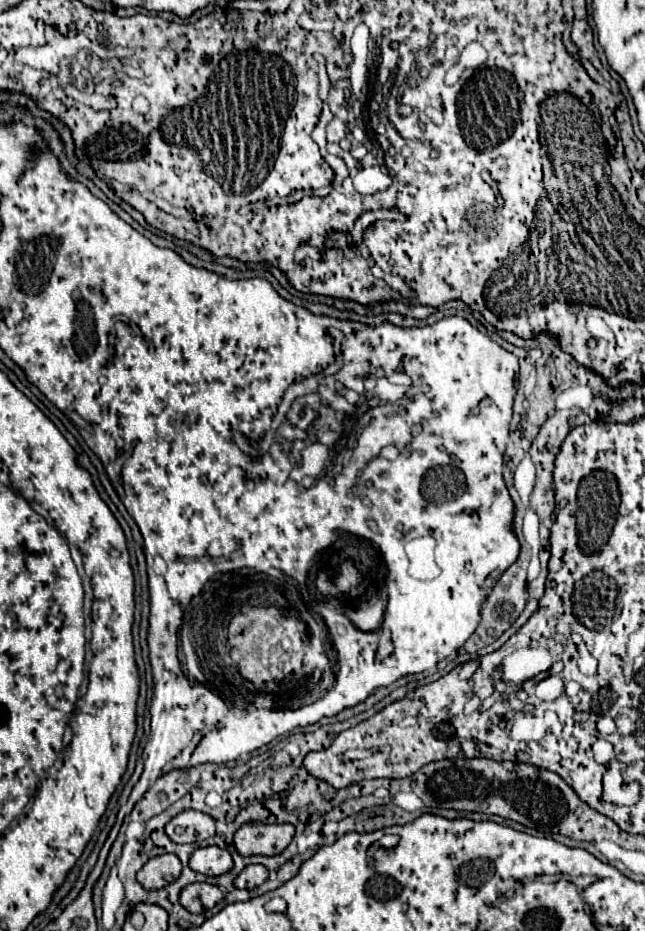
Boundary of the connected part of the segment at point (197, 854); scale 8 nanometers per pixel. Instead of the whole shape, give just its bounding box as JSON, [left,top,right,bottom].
[190,845,234,877]

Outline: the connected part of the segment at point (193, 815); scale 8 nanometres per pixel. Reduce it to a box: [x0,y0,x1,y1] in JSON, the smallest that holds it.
[166,811,216,843]

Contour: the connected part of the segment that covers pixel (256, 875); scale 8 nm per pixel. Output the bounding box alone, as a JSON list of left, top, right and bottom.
[234,865,268,889]

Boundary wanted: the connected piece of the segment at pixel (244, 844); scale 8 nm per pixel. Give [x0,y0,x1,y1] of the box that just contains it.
[234,823,292,857]

